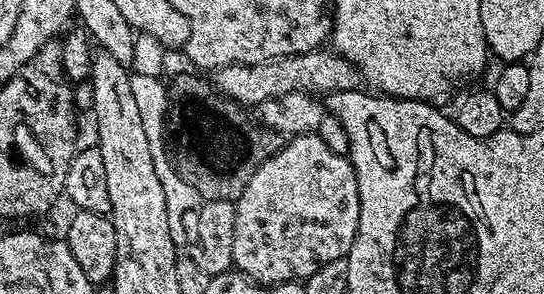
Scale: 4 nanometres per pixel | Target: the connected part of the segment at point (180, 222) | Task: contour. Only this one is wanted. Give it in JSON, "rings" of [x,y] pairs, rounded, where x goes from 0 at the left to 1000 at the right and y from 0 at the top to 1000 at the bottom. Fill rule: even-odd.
{"rings":[[[252,245],[241,248],[237,296],[244,306],[244,340],[252,347],[252,367],[259,378],[259,418],[267,432],[267,473],[274,473],[274,517],[281,524],[281,582],[289,582],[289,612],[303,650],[303,721],[311,731],[311,799],[318,799],[318,827],[324,840],[336,840],[347,820],[346,741],[357,728],[369,694],[360,636],[351,633],[333,609],[333,595],[322,575],[311,493],[300,483],[303,456],[303,401],[309,395],[309,293],[298,272],[281,255],[259,255]]]}

